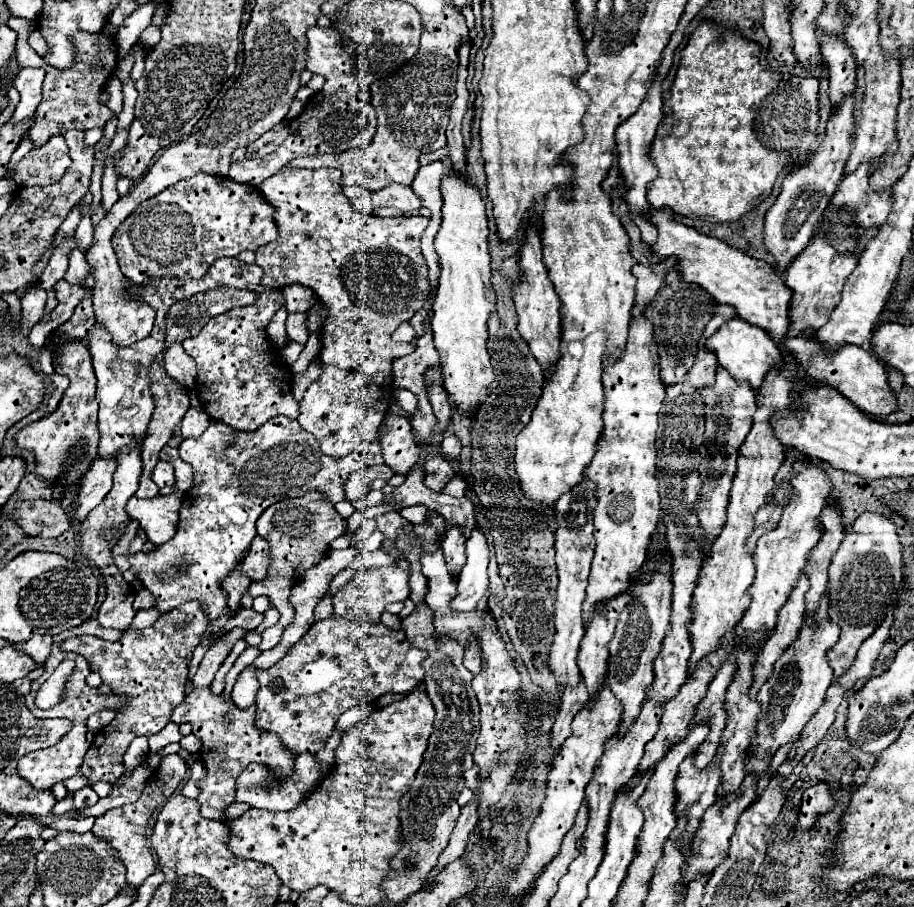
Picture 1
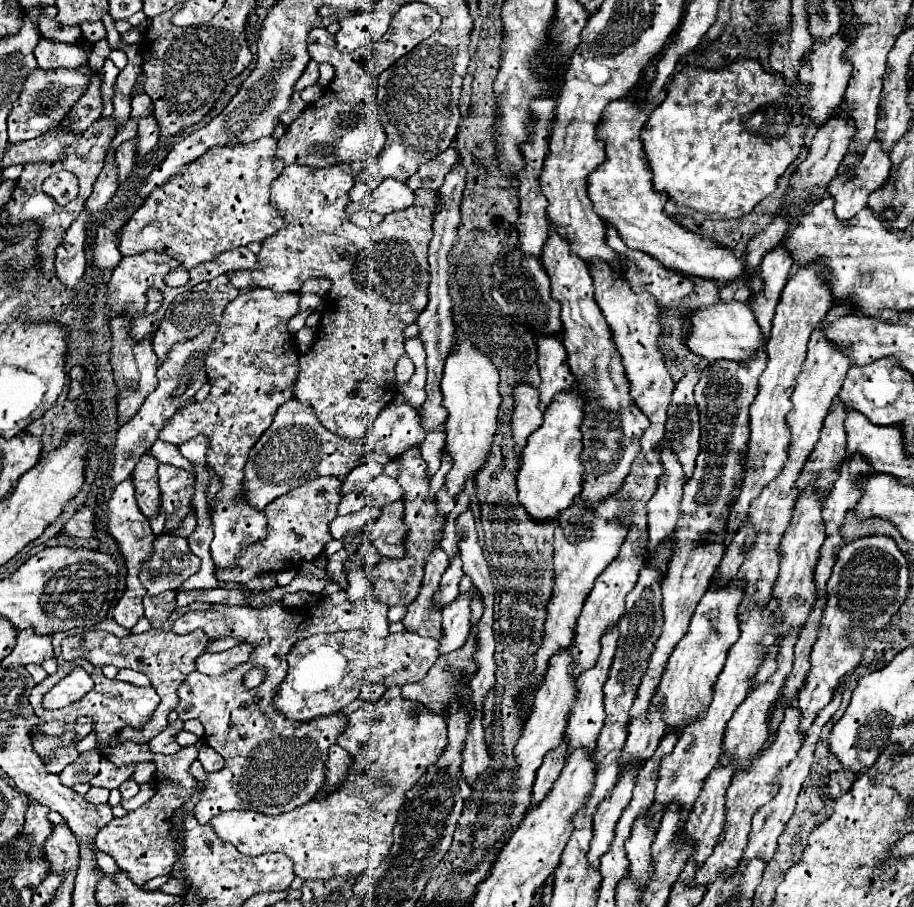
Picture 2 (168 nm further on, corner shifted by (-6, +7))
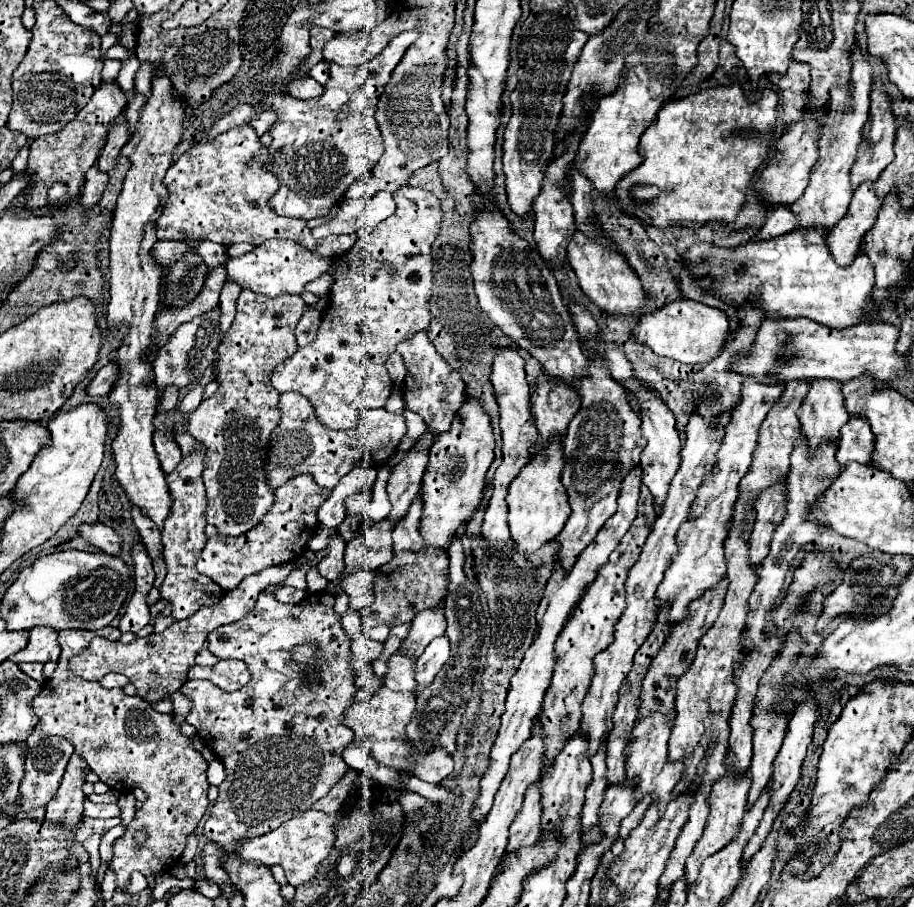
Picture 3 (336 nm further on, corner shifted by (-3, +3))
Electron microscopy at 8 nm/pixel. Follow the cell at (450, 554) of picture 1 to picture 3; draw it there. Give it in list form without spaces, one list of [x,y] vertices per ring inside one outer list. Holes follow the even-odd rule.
[[[441,603],[421,611],[413,619],[413,627],[409,631],[409,637],[401,643],[403,651],[407,651],[407,655],[419,657],[423,653],[423,649],[427,647],[427,643],[431,643],[431,639],[445,633],[445,627],[447,627],[445,607]]]

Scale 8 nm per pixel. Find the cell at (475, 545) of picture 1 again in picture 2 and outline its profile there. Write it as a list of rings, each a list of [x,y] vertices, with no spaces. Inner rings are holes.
[[[460,595],[442,611],[440,655],[448,655],[466,643],[466,635],[470,633],[470,601],[470,595]]]

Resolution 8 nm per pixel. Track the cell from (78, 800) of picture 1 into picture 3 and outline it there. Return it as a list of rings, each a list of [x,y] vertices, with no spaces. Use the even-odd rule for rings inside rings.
[[[87,797],[83,799],[85,815],[87,817],[119,817],[119,807],[117,805],[105,805],[105,803],[93,803]]]

